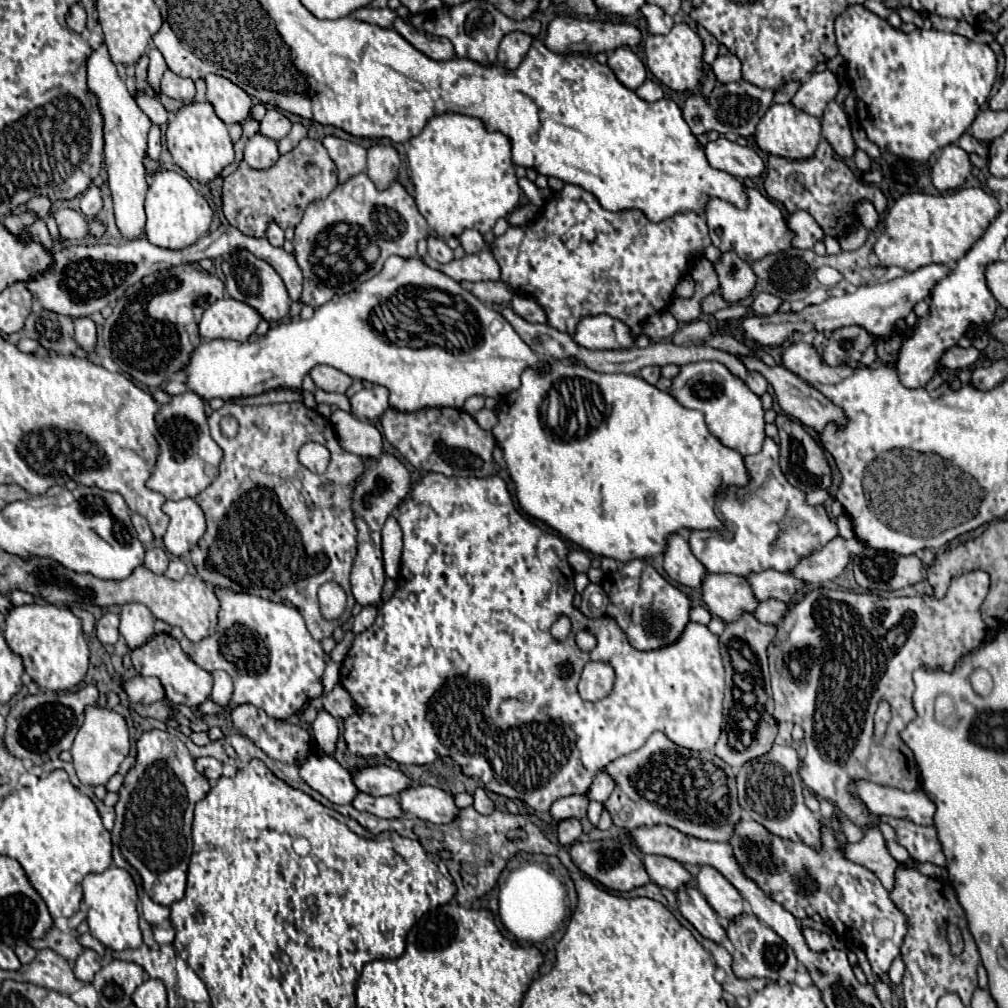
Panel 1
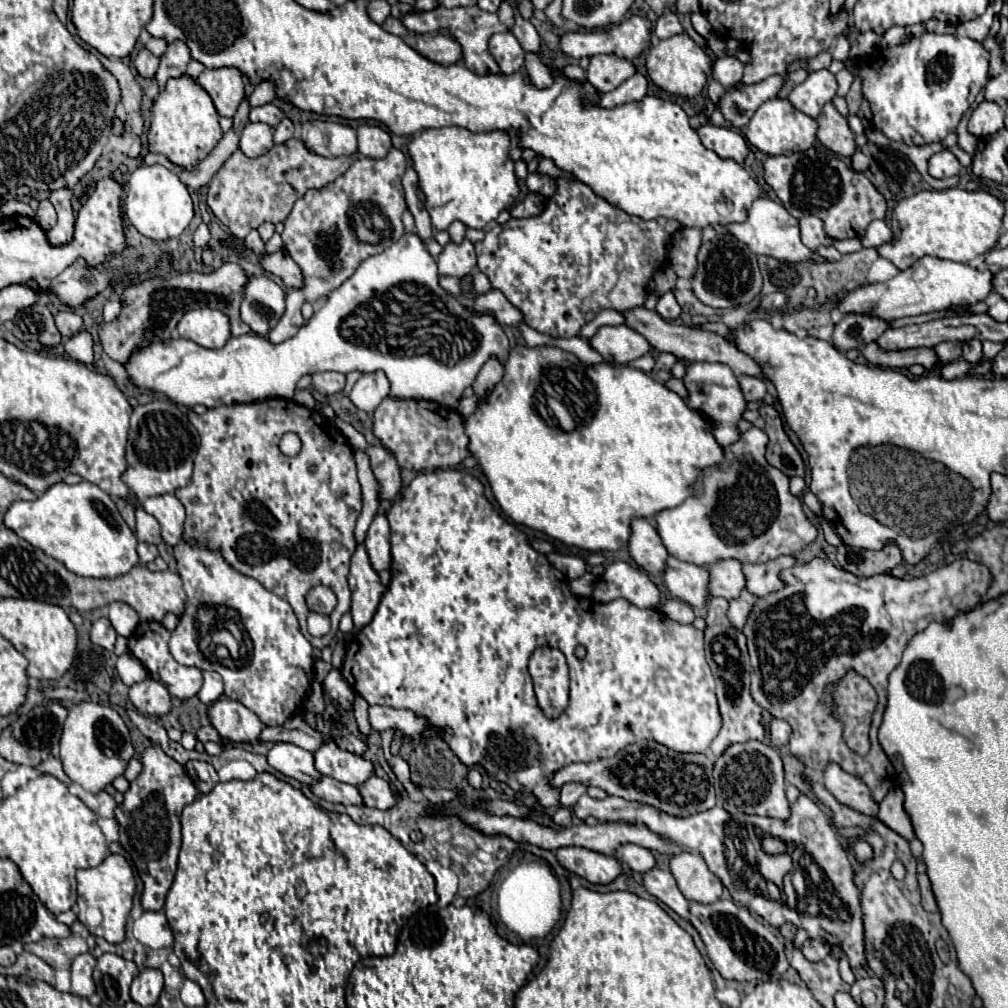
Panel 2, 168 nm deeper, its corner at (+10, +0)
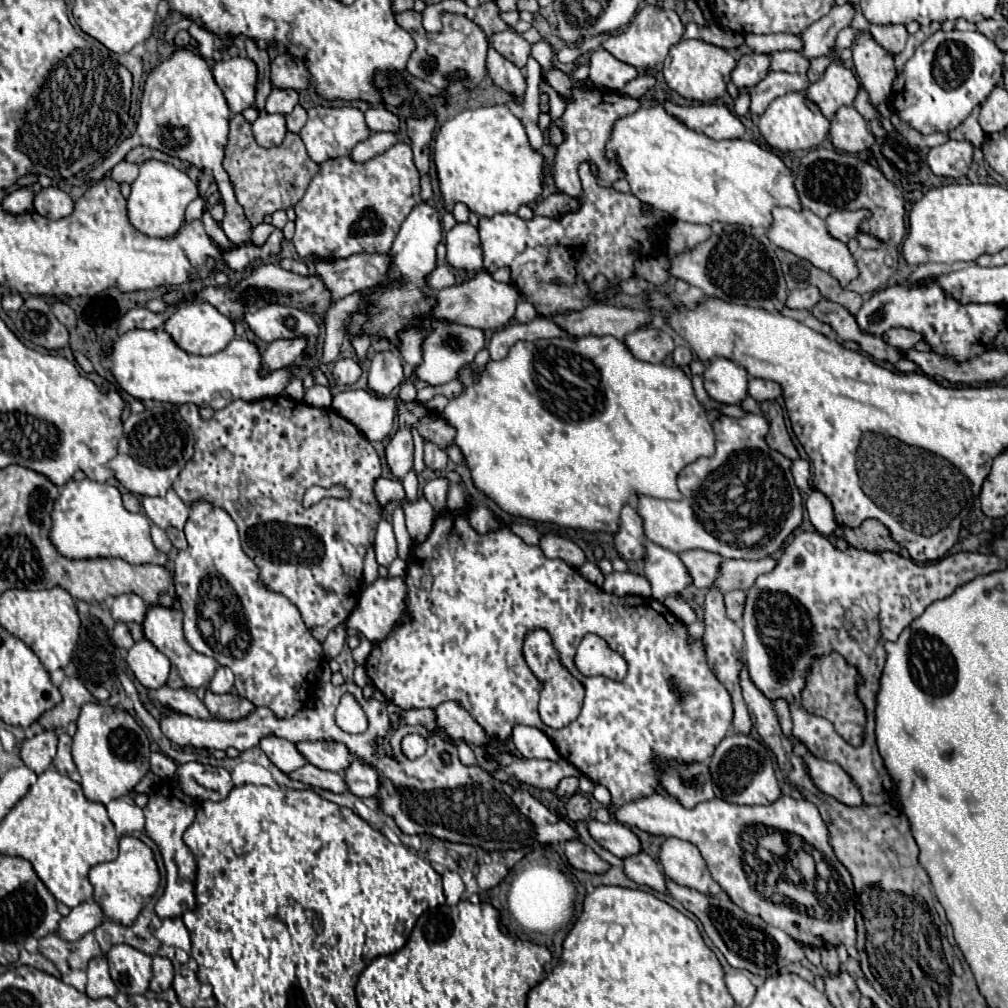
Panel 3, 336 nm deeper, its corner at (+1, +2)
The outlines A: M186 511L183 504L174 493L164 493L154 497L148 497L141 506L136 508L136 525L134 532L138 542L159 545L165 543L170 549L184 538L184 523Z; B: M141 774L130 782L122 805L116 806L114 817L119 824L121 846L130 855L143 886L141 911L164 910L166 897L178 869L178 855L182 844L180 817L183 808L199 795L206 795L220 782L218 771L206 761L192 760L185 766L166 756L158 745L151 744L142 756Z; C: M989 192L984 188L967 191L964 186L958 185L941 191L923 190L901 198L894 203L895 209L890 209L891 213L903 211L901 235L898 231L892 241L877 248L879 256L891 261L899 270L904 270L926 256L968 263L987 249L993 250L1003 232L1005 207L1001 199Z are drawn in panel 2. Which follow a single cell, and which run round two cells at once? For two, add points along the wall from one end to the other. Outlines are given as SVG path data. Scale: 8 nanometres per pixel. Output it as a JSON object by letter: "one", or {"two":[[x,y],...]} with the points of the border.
{"A":{"two":[[141,505],[156,520],[164,542]]},"B":{"two":[[184,766],[186,774],[199,794]]},"C":"one"}

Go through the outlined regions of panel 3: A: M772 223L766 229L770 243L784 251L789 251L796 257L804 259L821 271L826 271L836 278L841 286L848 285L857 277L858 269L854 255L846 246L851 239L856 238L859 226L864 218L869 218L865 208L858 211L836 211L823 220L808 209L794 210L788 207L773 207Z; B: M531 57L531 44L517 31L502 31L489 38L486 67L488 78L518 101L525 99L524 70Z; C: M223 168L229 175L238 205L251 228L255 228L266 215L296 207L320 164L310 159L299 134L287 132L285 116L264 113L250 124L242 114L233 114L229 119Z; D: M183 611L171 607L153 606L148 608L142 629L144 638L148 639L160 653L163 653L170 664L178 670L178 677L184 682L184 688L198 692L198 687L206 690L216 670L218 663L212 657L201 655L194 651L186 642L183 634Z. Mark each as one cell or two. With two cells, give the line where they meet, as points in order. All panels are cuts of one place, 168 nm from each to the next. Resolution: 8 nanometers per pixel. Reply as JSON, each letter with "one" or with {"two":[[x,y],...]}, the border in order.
{"A":{"two":[[823,219],[828,232],[834,238],[845,243]]},"B":{"two":[[489,44],[506,57],[523,71]]},"C":{"two":[[251,124],[253,138],[265,148],[280,143],[287,132]]},"D":"one"}

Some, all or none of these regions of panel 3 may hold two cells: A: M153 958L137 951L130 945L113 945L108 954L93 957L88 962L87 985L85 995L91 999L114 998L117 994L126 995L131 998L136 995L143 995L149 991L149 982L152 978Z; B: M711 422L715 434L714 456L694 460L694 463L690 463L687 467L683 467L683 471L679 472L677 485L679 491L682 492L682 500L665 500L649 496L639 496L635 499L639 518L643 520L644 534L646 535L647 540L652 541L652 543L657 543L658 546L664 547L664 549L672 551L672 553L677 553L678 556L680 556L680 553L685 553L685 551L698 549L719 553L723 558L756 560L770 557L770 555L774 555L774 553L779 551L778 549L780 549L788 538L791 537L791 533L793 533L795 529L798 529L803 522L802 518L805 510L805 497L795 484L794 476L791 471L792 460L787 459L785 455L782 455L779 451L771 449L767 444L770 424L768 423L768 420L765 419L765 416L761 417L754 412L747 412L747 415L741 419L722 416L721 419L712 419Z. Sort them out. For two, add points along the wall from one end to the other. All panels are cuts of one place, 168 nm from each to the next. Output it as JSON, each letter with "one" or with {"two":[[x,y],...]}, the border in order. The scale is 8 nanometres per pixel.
{"A":{"two":[[105,954],[108,972],[118,993]]},"B":"one"}

